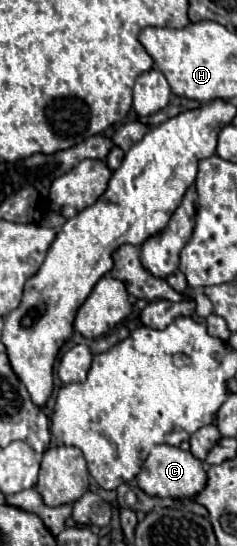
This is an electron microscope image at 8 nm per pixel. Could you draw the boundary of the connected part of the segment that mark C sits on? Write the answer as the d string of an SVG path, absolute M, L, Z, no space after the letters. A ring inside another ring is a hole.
M161 444L149 452L149 458L143 462L143 468L137 476L137 484L145 494L157 498L195 498L207 484L205 462L177 446Z

